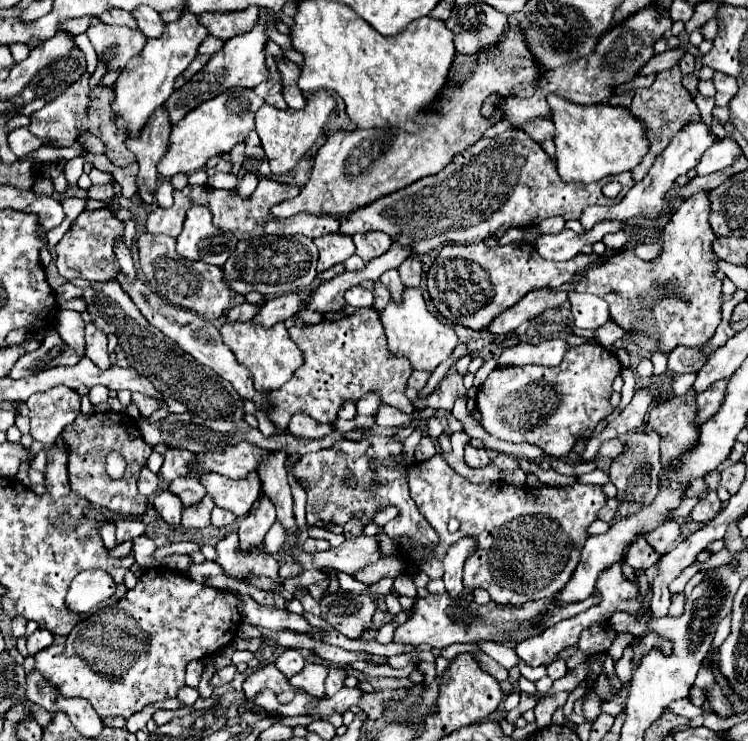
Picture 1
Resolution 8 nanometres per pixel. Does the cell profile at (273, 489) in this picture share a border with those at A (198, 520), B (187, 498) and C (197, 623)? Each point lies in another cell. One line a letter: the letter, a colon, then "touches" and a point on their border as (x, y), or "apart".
A: apart
B: apart
C: apart

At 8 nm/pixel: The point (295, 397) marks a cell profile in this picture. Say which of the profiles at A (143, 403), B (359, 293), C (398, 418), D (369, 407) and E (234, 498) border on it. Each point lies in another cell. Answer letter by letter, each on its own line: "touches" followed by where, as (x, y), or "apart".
A: apart
B: touches (364, 307)
C: touches (397, 408)
D: touches (371, 392)
E: apart

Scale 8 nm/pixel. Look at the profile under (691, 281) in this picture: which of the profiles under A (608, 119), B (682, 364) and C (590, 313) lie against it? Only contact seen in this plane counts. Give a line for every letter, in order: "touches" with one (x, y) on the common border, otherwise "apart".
A: apart
B: touches (686, 346)
C: touches (597, 296)

